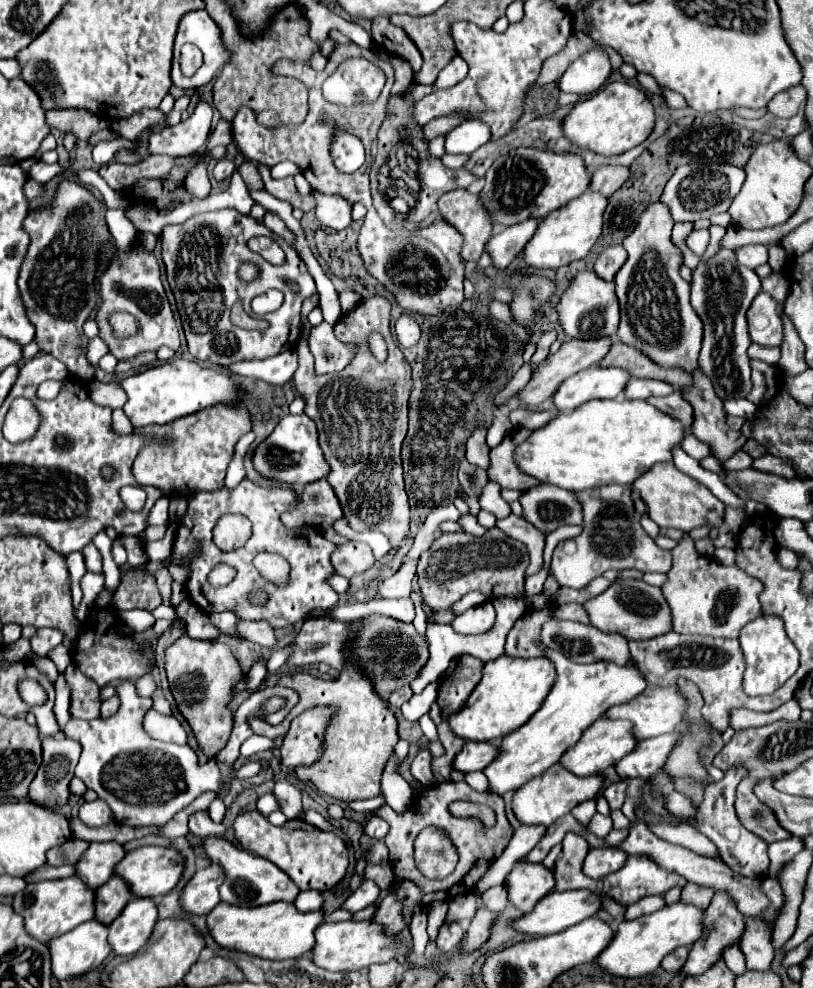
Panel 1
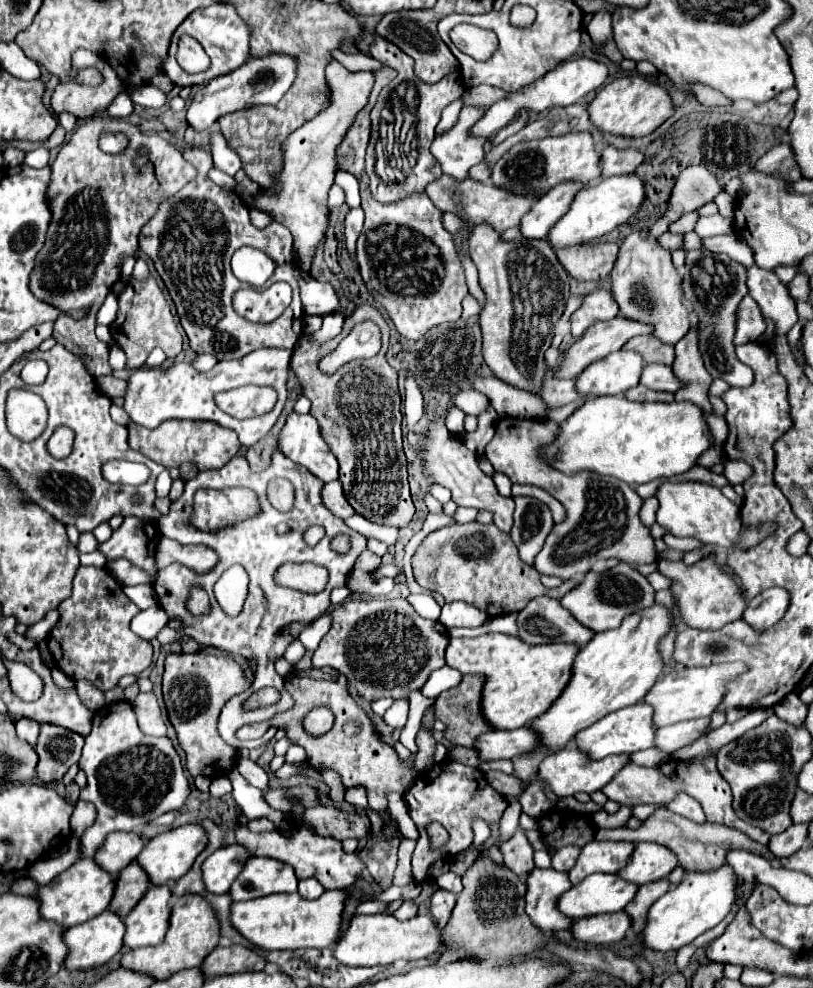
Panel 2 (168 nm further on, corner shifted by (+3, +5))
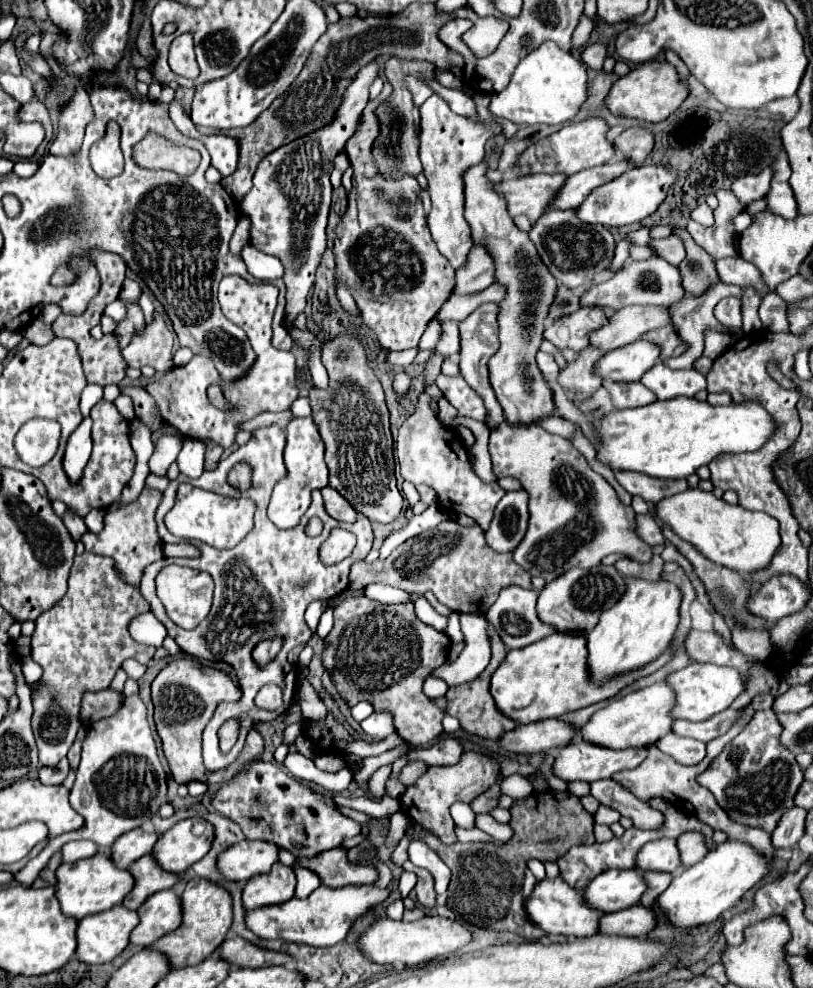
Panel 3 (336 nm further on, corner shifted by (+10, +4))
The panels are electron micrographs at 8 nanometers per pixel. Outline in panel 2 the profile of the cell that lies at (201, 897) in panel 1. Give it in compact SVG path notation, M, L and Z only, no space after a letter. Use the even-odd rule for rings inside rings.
M241 845L223 847L223 849L217 849L215 853L211 853L203 861L203 867L201 867L207 891L215 893L215 895L227 893L247 857L249 855L247 855L245 847L241 847Z

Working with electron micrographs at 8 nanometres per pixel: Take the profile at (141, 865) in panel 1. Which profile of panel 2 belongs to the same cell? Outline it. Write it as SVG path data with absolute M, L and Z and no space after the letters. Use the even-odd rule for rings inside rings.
M183 825L155 835L151 841L147 841L147 845L137 855L135 861L141 869L145 869L151 885L167 885L169 881L181 879L191 869L195 857L205 849L205 845L207 845L207 837L199 825Z

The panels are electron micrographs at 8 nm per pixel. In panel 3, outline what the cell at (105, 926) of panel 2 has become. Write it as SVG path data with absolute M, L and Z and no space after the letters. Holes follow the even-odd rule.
M124 906L82 918L78 924L76 956L86 964L112 962L128 946L130 932L138 922L138 912Z

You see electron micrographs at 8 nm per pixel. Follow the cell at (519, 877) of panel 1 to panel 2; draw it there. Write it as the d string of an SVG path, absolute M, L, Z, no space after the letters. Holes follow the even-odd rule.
M535 867L527 875L527 893L525 893L525 911L531 917L531 921L541 931L555 931L555 929L569 929L571 919L565 919L555 907L557 895L567 891L571 887L571 881L567 873Z

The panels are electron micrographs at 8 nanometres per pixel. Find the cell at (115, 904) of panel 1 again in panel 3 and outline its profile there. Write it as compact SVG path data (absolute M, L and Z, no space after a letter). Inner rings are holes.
M150 854L142 856L138 862L134 862L130 872L136 876L136 886L134 886L134 892L130 892L130 896L126 896L126 900L122 902L122 906L130 908L130 910L138 910L146 898L150 898L156 892L168 890L182 880L180 874L162 870L158 866L158 862L154 860L154 856L150 856Z

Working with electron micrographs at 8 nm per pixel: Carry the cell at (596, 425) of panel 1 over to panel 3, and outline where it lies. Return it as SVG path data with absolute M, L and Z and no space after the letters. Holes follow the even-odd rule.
M678 396L664 402L658 400L642 408L614 410L606 414L602 420L594 420L592 424L596 428L596 436L602 442L598 450L598 460L602 464L606 464L612 470L634 470L654 478L688 478L700 466L708 466L722 454L732 456L742 452L756 452L772 438L776 430L774 418L758 400L744 400L742 404L732 402L728 406L712 406L708 402L700 402L688 396Z

